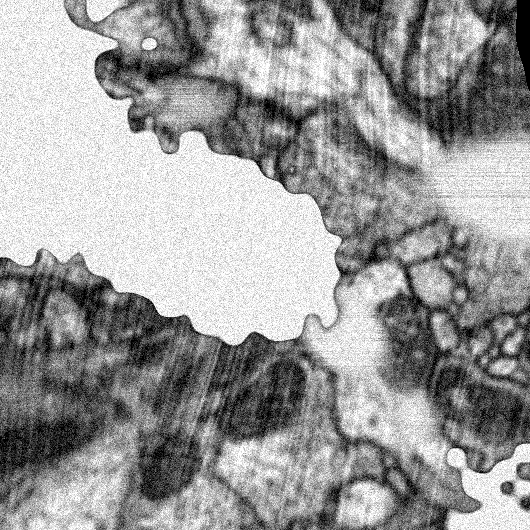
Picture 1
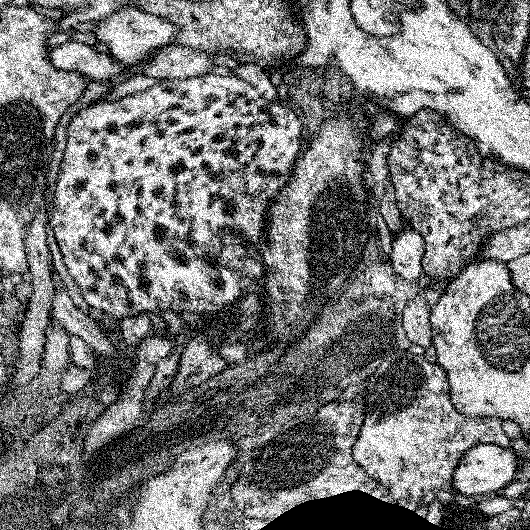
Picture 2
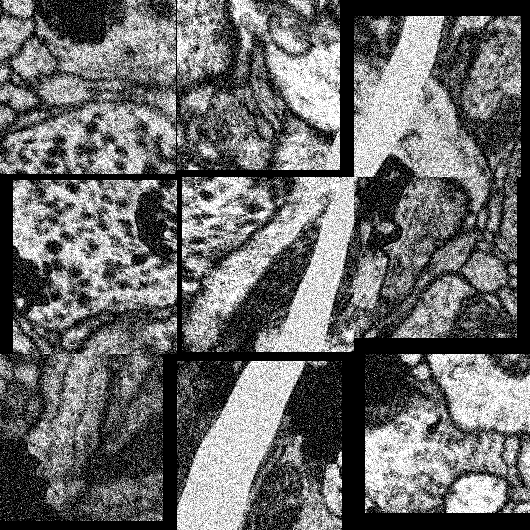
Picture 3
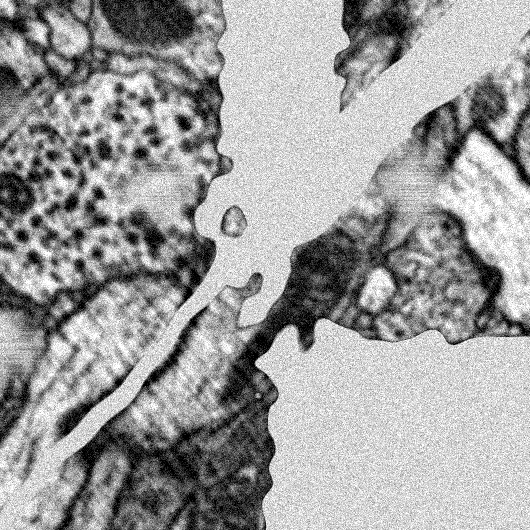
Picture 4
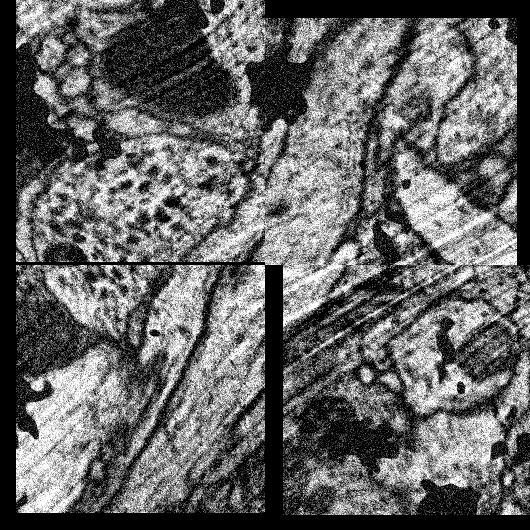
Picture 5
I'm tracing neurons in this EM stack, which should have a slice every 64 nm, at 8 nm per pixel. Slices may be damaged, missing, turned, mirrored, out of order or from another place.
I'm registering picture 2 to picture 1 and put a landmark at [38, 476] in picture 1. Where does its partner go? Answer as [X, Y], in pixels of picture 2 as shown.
[142, 471]

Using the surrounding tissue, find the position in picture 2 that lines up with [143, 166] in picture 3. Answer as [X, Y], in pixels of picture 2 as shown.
[224, 112]

